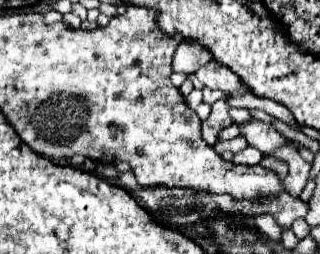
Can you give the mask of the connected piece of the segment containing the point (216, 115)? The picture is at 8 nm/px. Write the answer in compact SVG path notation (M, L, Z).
M227 99L217 100L213 106L211 106L211 114L209 118L203 122L203 132L205 134L211 134L215 136L219 130L223 130L225 126L231 124L231 118L229 118L229 104Z

